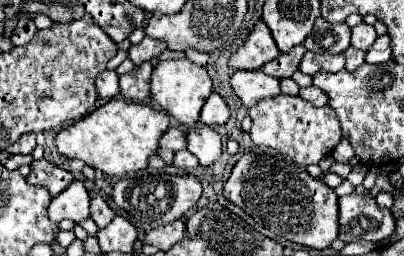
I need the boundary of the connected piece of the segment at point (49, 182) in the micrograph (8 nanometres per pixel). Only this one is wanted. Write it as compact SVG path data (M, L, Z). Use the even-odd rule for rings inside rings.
M39 160L39 162L31 164L27 182L33 186L47 188L49 194L55 198L55 196L59 196L59 192L63 192L63 188L67 188L73 182L73 174L47 160Z

